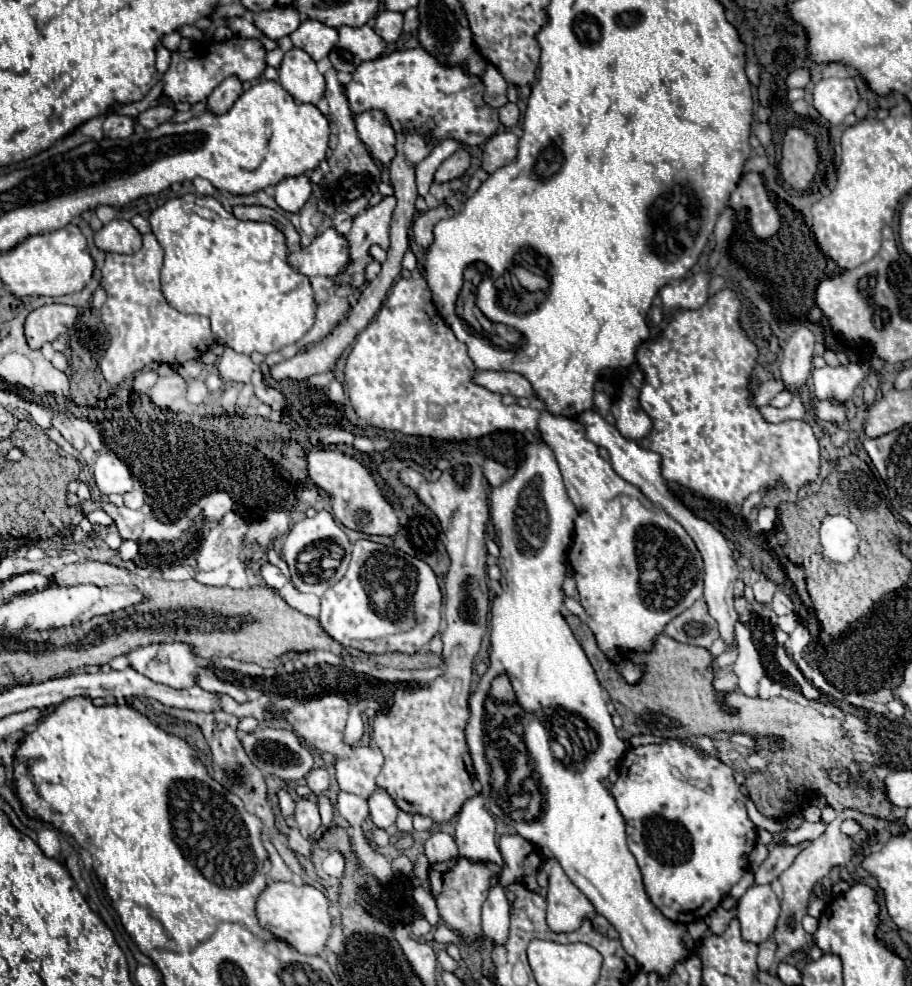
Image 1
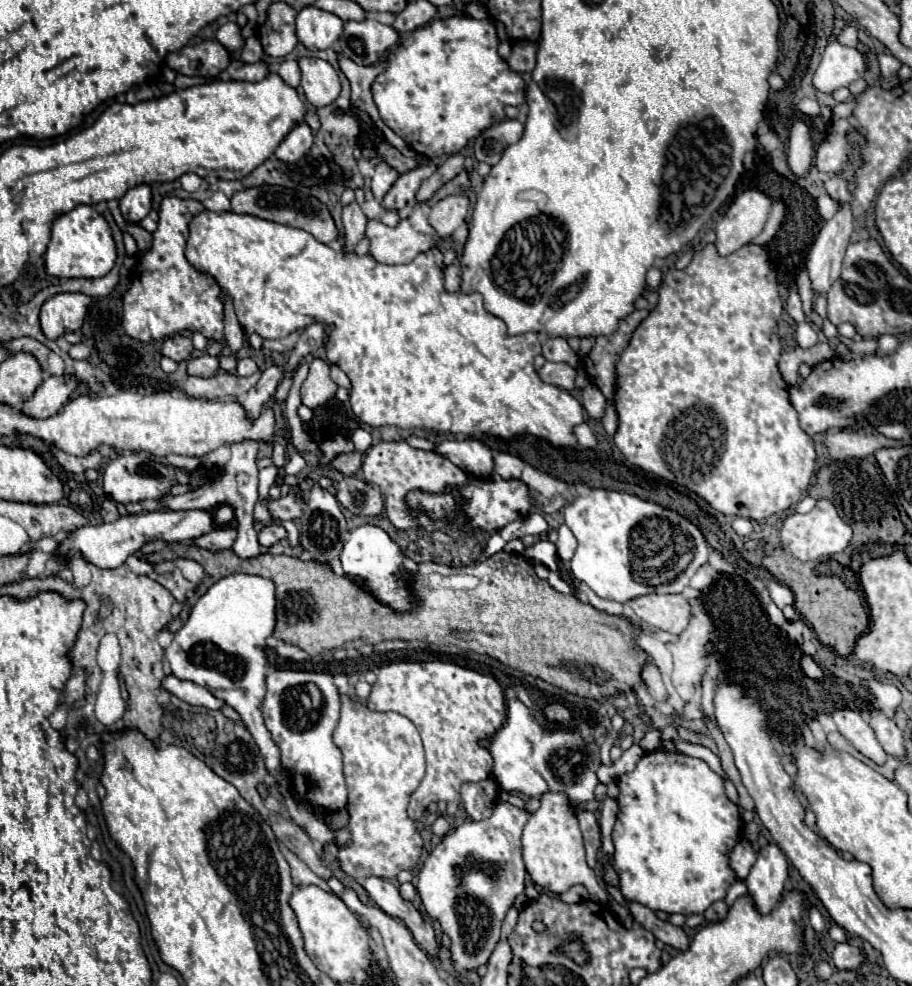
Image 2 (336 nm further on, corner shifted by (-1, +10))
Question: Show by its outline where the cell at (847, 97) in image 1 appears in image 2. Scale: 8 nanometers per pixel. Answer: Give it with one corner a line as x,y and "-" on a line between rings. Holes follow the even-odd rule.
829,40
817,66
813,84
821,92
831,94
833,90
849,86
851,82
861,78
863,72
865,72
865,60
857,48
843,46
837,40

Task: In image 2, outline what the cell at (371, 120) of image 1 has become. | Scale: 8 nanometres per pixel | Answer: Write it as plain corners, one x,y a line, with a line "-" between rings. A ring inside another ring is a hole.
379,162
379,164
375,166
375,174
373,174
373,180
371,180
373,196
375,196
377,200
383,200
383,196
389,192
389,188
395,184
397,178
399,178
399,174
397,174
389,164

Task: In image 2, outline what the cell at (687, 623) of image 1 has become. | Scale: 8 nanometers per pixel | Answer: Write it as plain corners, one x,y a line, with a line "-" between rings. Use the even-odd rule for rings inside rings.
645,594
625,602
635,616
651,628
681,634
689,624
689,604
681,594

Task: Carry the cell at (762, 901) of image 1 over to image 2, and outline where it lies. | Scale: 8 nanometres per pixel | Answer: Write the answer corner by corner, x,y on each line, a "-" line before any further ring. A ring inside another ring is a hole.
777,844
761,846
757,852
757,862
753,864
745,884
749,888
749,896
753,896
759,912
771,912
785,888
785,880
789,874
789,862

